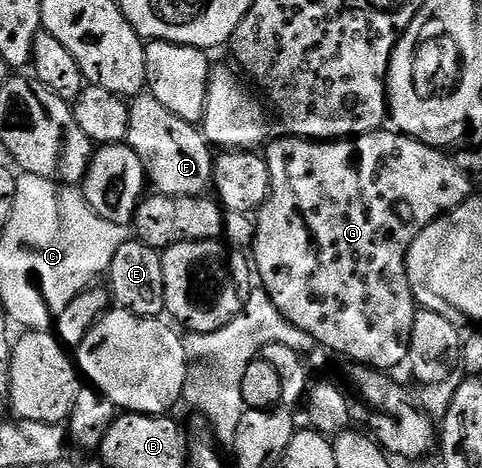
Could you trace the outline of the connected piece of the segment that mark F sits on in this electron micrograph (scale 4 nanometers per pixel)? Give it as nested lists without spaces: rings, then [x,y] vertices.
[[[142,93],[129,103],[129,137],[127,145],[143,161],[148,186],[156,194],[175,197],[201,197],[210,190],[213,181],[214,152],[204,134],[194,124],[183,121],[183,117],[175,117],[160,101],[148,93]]]

